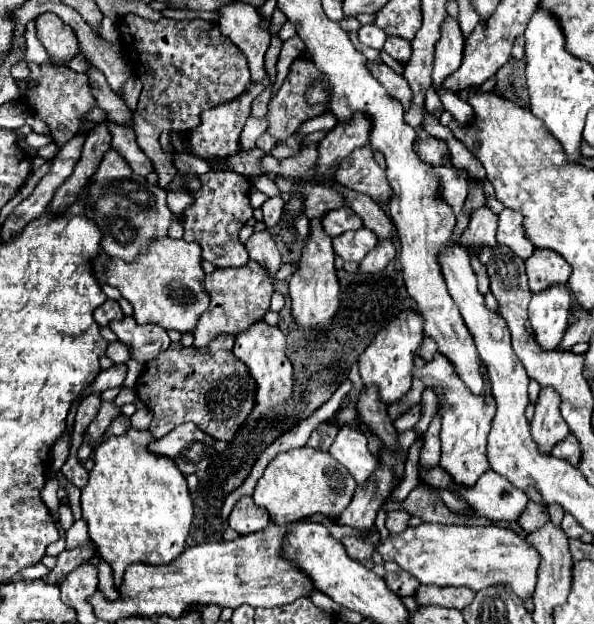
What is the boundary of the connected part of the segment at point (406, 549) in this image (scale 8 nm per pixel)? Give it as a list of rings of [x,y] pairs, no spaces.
[[[419,523],[417,527],[407,527],[403,533],[391,533],[387,539],[375,545],[375,551],[381,553],[383,561],[395,561],[401,569],[409,571],[413,577],[417,577],[425,585],[439,585],[439,587],[469,587],[473,591],[481,591],[491,585],[511,585],[515,595],[519,595],[523,601],[533,595],[535,581],[537,581],[537,567],[539,567],[539,555],[533,547],[527,545],[523,537],[509,529],[501,527],[473,527],[473,525],[441,525],[441,523]]]

